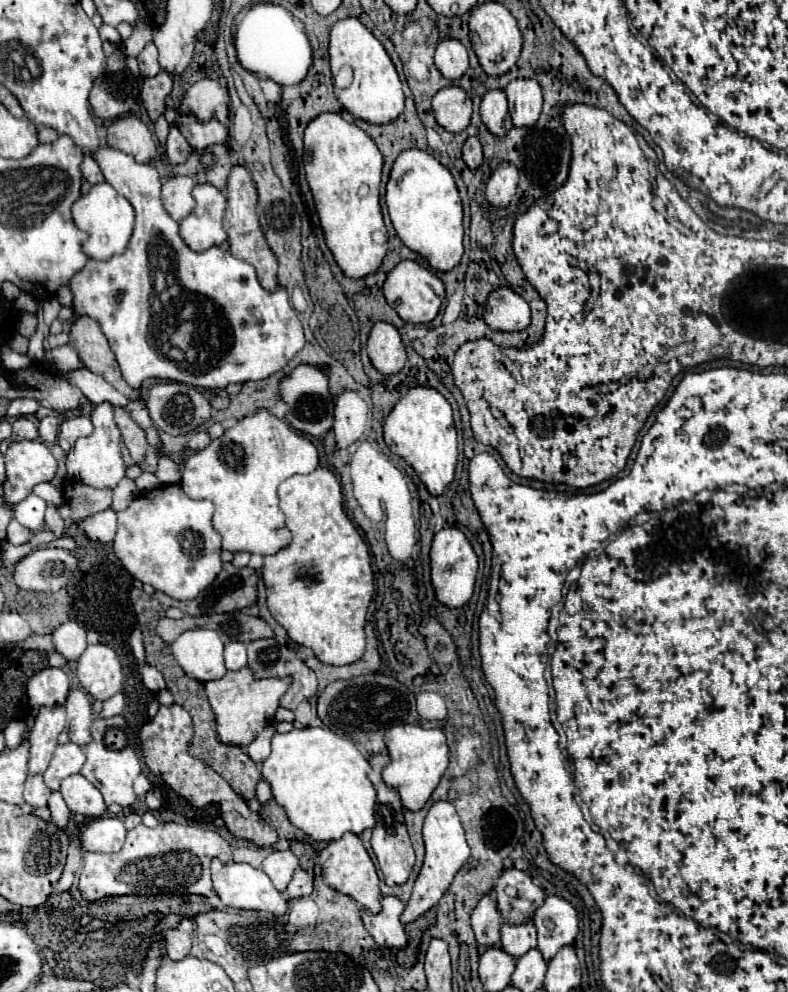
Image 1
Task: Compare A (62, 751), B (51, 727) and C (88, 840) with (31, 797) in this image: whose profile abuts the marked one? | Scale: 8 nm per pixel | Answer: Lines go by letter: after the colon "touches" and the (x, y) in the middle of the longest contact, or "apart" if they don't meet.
A: touches (44, 783)
B: touches (34, 775)
C: apart

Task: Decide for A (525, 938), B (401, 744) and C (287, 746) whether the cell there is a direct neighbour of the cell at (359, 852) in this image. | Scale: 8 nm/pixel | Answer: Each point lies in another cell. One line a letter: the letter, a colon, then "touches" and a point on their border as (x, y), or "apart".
A: apart
B: apart
C: touches (343, 835)

